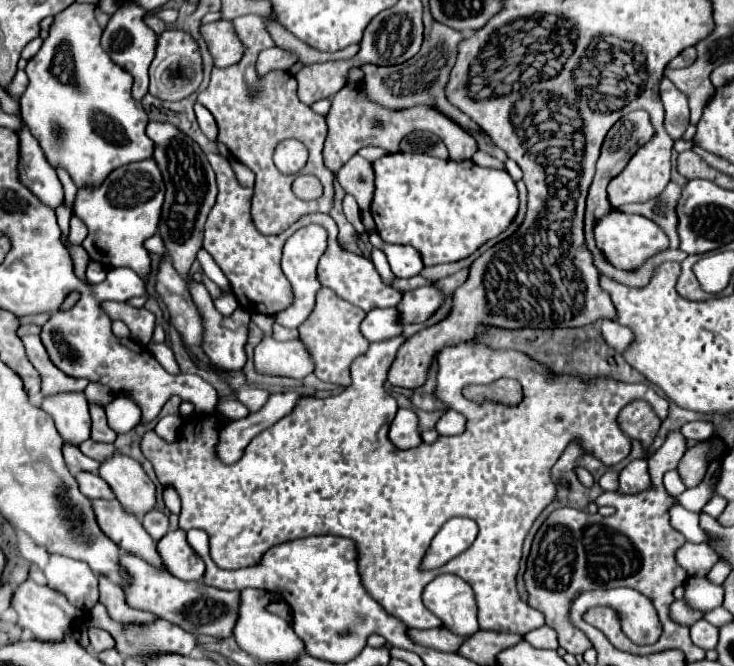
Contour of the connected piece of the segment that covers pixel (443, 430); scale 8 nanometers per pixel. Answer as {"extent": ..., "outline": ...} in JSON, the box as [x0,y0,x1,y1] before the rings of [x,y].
{"extent":[436,410,466,436],"outline":[[[448,410],[436,424],[436,430],[442,436],[452,436],[452,434],[462,434],[466,430],[466,418],[456,412],[456,410]]]}

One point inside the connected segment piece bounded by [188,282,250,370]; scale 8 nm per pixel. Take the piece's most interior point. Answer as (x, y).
(225, 338)

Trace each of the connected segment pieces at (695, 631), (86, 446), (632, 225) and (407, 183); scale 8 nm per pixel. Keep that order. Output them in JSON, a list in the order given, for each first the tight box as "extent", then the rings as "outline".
[{"extent":[690,620,718,650],"outline":[[[698,620],[696,624],[692,624],[690,636],[692,636],[692,642],[704,650],[712,650],[718,644],[718,628],[706,620]]]},{"extent":[78,440,116,462],"outline":[[[84,440],[80,446],[78,446],[80,450],[82,450],[82,454],[86,454],[86,456],[90,456],[92,460],[96,460],[96,462],[102,462],[102,460],[106,460],[106,456],[110,456],[110,452],[114,452],[116,448],[114,448],[114,444],[104,444],[104,442],[94,442],[94,440]]]},{"extent":[594,210,668,272],"outline":[[[610,210],[606,216],[596,220],[594,240],[596,240],[596,246],[602,250],[604,258],[614,268],[626,270],[626,272],[638,270],[648,258],[652,258],[654,254],[668,248],[668,236],[664,234],[664,230],[658,224],[654,224],[652,220],[648,220],[644,216],[624,214],[620,210]]]},{"extent":[370,152,518,266],"outline":[[[396,152],[374,162],[376,192],[370,206],[376,230],[386,244],[408,244],[416,248],[425,266],[456,262],[468,258],[482,244],[502,234],[518,212],[518,190],[506,170],[482,168],[472,160],[454,162],[440,160],[428,154]]]}]

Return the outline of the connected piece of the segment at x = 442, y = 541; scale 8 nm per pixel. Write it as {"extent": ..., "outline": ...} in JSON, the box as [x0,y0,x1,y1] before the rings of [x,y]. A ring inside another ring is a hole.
{"extent":[422,518,476,570],"outline":[[[454,518],[448,520],[440,530],[438,536],[434,536],[430,548],[426,550],[422,558],[422,570],[434,570],[446,564],[446,560],[452,560],[460,552],[464,552],[472,540],[476,538],[476,522],[468,518]]]}

